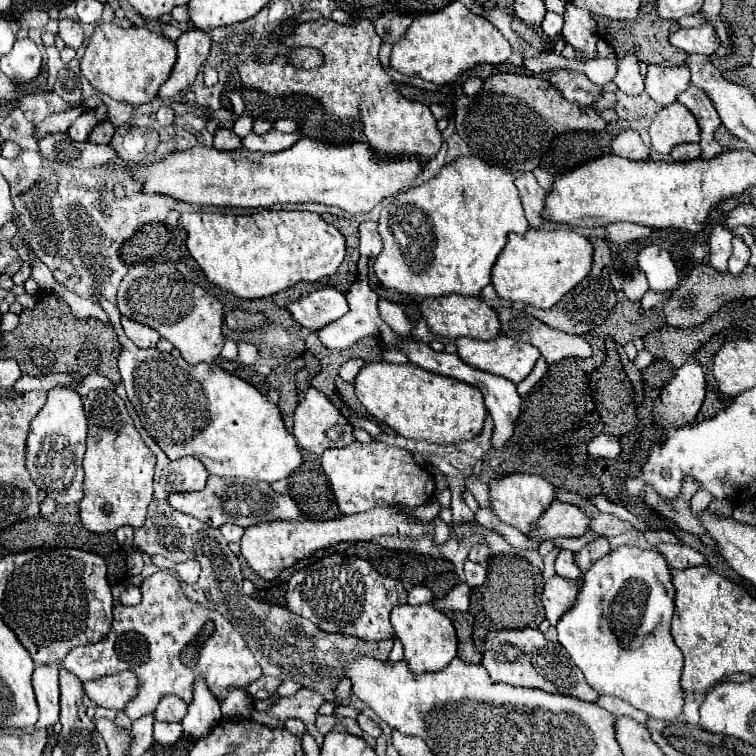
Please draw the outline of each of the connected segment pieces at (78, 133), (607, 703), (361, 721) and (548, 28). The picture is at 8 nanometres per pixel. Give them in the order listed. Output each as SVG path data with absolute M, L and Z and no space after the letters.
M86 110L84 114L78 116L70 128L68 128L68 136L76 142L86 141L86 138L90 136L92 128L98 124L98 118L96 118L96 112L94 110Z
M600 696L600 698L598 698L598 704L600 704L604 710L608 710L610 714L614 714L616 718L618 718L618 716L630 716L630 718L634 718L636 722L642 722L642 724L646 724L646 720L648 720L648 716L646 716L644 712L636 710L634 706L622 702L622 700L618 700L618 698Z
M358 714L358 726L366 732L366 734L370 734L370 736L374 736L374 738L378 738L380 734L382 734L382 730L378 728L378 724L374 722L374 720L370 720L366 714Z
M548 12L546 18L542 20L542 30L550 36L550 38L556 38L560 32L562 32L562 26L564 26L564 18L560 14L554 14L554 12Z

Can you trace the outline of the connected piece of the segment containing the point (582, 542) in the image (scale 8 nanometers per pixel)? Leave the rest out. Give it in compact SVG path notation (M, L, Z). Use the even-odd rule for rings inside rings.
M587 532L584 536L580 536L580 538L556 538L556 544L560 544L562 548L568 548L568 550L574 550L574 552L578 552L580 548L584 548L590 540L595 540L599 538L599 534L594 534L594 532Z

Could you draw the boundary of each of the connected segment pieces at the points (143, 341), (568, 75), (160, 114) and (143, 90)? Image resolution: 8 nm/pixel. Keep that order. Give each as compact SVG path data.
M122 318L122 328L124 328L124 334L138 346L138 348L156 348L158 340L160 340L160 334L156 330L152 330L150 326L144 326L144 324L138 324L130 318Z
M554 70L550 72L550 84L556 86L570 102L590 106L600 94L602 88L592 84L584 74L572 70Z
M170 106L158 108L156 120L158 120L160 126L172 126L172 124L174 124L174 112L172 112L172 108L170 108Z
M116 24L96 26L80 62L82 74L102 94L132 106L148 104L156 98L158 88L166 82L176 64L176 44L144 26L118 28Z

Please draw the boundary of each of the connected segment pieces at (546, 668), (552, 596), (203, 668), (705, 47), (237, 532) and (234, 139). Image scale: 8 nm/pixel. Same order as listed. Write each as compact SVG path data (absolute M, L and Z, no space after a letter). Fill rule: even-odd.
M522 628L522 630L504 630L490 632L484 640L486 652L482 658L482 666L488 670L494 682L508 682L524 688L538 688L554 694L568 694L574 698L582 698L586 702L596 702L598 694L588 686L586 678L572 664L570 656L556 642L548 642L540 630Z
M554 574L542 592L542 604L546 610L546 618L550 624L556 624L560 616L574 604L578 592L578 582L572 578L562 578Z
M156 572L152 576L148 576L142 586L142 602L138 606L122 606L118 604L114 608L114 620L112 620L112 628L106 634L106 638L98 644L90 644L90 646L78 646L74 648L62 662L62 666L68 672L74 672L80 682L88 682L94 678L104 678L110 674L118 674L124 668L130 668L136 672L138 680L140 680L140 690L138 696L126 706L126 714L132 720L138 720L144 714L152 714L160 702L162 696L166 694L174 694L180 696L186 704L190 704L192 698L192 690L194 690L194 678L202 676L206 686L210 688L210 692L218 698L220 690L226 688L242 688L248 686L252 682L258 680L258 662L254 660L252 652L246 646L246 640L232 628L232 624L218 612L214 610L206 610L198 604L192 604L182 588L180 588L180 580L174 574L168 572Z
M702 26L702 28L680 28L678 32L672 32L670 44L676 46L678 50L684 50L686 54L712 56L718 50L720 40L712 26Z
M224 524L224 526L220 526L220 532L228 542L240 542L244 536L244 528L240 528L236 524Z
M216 130L214 134L214 148L218 150L236 150L242 148L242 140L232 130Z

